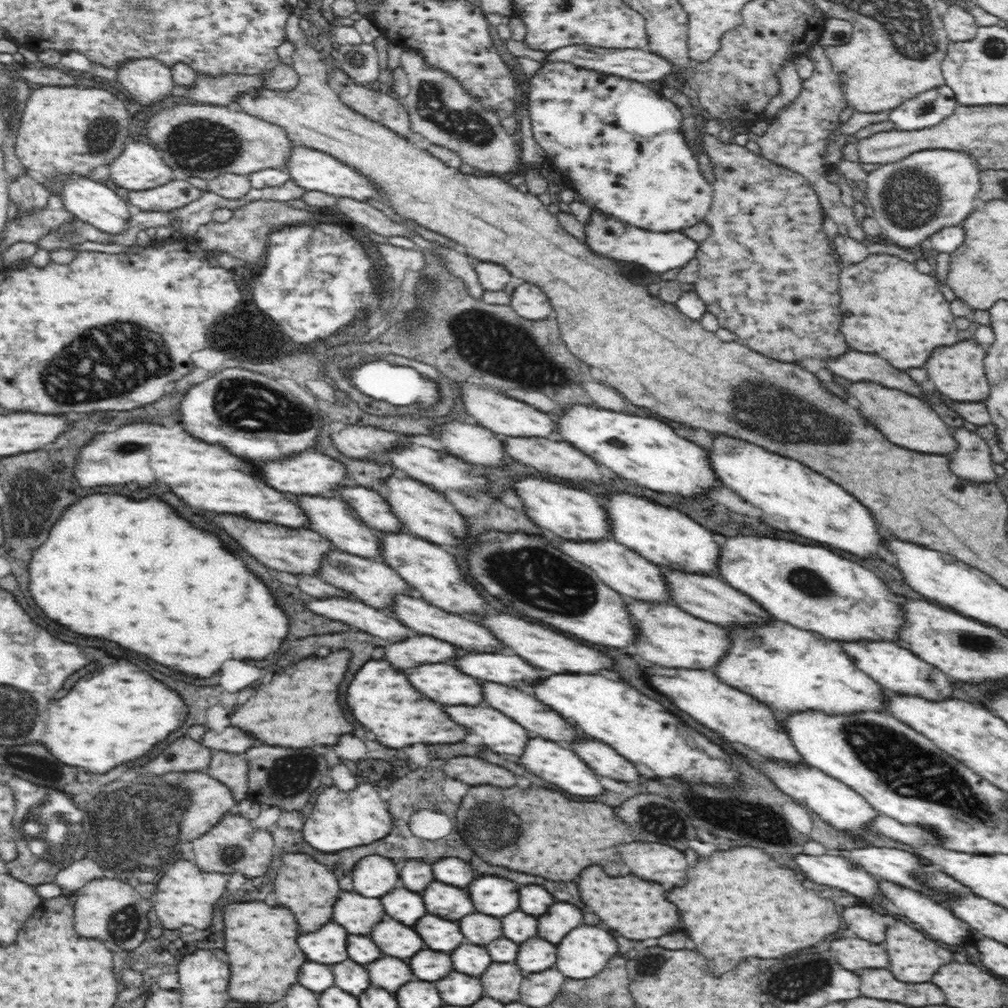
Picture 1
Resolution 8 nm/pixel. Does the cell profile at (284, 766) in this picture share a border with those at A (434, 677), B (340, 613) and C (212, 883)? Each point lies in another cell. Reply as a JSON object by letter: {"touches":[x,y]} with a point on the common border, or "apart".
{"A":"apart","B":"apart","C":"apart"}

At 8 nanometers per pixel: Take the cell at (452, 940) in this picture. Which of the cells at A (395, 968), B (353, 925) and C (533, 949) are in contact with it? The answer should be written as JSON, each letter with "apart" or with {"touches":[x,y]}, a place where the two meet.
{"A":"apart","B":"apart","C":"apart"}

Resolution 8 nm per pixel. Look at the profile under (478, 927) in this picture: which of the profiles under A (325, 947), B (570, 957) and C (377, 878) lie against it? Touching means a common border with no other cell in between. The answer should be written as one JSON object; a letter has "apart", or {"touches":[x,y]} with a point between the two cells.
{"A":"apart","B":"apart","C":"apart"}

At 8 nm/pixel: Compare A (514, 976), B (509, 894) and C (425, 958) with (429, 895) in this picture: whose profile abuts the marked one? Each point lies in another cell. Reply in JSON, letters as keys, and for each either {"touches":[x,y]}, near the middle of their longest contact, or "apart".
{"A":"apart","B":{"touches":[471,899]},"C":"apart"}

